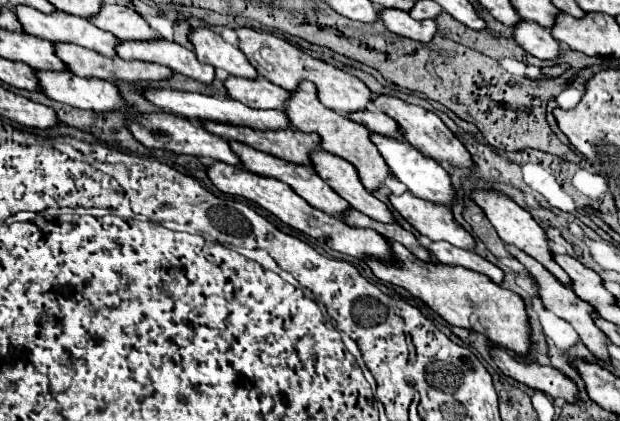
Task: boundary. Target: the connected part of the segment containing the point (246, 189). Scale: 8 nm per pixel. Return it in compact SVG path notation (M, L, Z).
M213 162L211 166L207 166L207 176L213 182L213 186L217 186L221 192L233 194L233 196L243 196L245 200L257 202L261 208L265 208L267 212L277 216L283 224L295 228L297 232L307 234L309 238L315 238L315 240L327 244L331 250L337 250L337 252L343 252L343 254L349 254L349 256L355 256L355 258L381 256L381 260L391 260L389 244L375 230L349 226L341 218L329 216L329 214L305 204L305 200L301 200L301 196L297 196L287 184L281 184L279 180L259 176L255 172L249 172L245 168L231 166L231 164L225 164L225 162Z

